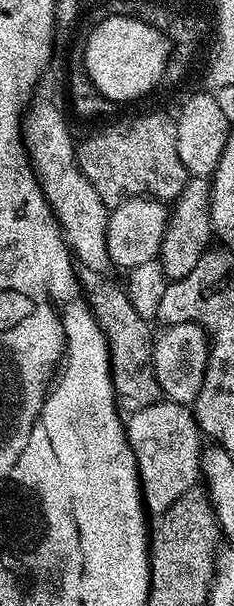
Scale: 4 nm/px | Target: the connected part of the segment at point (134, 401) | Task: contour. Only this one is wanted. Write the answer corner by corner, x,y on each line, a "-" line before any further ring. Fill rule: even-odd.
82,270
79,282
85,299
89,302
89,312
95,317
95,321
104,333
109,346
109,371
113,374
113,391
117,394
117,406
122,412
132,413
156,403
162,398
161,386
153,372
155,331
149,328
152,327
150,320
139,317
139,313
135,313
135,305
131,305
129,294
125,292
124,286
112,283
107,278
109,277
106,274
99,271

